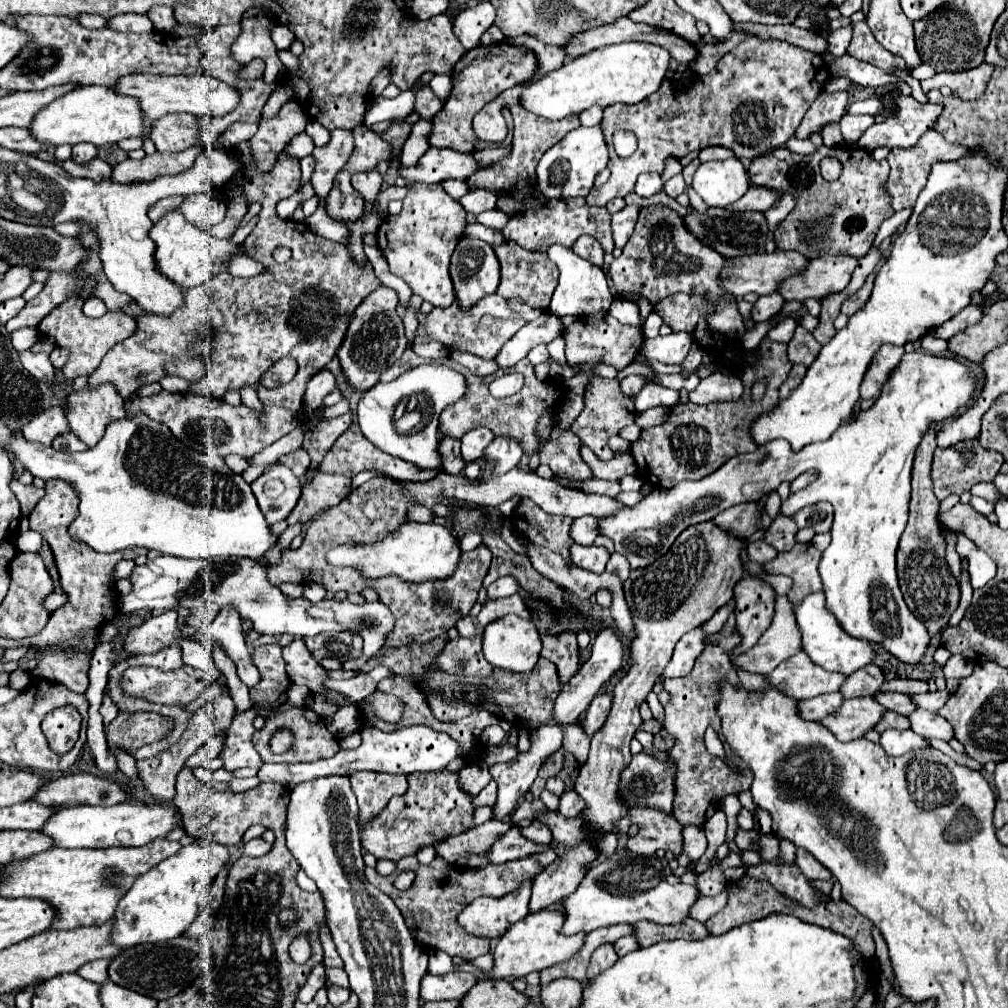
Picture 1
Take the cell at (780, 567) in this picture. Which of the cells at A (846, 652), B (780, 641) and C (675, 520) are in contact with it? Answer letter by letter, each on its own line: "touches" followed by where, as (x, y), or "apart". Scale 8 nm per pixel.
A: touches (807, 595)
B: touches (790, 600)
C: touches (819, 572)

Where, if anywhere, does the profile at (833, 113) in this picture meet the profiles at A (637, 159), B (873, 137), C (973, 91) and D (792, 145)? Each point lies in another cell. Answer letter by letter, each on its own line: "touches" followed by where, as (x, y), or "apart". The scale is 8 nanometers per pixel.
A: touches (807, 111)
B: apart
C: apart
D: touches (800, 138)

